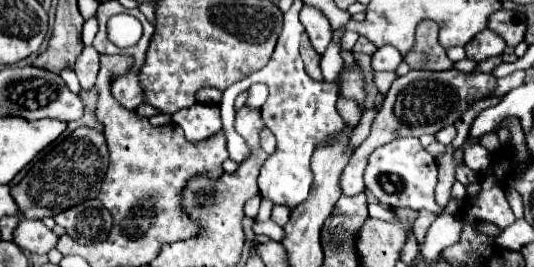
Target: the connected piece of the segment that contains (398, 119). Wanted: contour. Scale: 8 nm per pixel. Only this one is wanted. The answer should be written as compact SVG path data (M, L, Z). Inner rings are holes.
M451 68L451 70L443 70L443 72L411 70L409 74L397 78L397 80L393 82L393 86L389 88L389 92L385 94L385 100L383 100L381 112L377 114L377 118L375 118L375 122L373 122L373 126L371 126L371 134L369 134L369 138L367 138L367 140L355 150L355 154L351 156L347 168L345 168L343 174L341 174L339 184L341 184L343 196L355 196L355 194L359 194L359 192L365 190L365 186L363 186L363 170L365 170L365 166L367 166L367 158L369 158L371 150L375 150L377 146L383 146L383 144L387 144L387 142L391 142L391 140L403 138L403 136L414 136L419 138L423 136L423 134L435 134L435 132L439 132L441 128L451 126L457 118L463 116L463 112L469 108L471 102L489 98L491 92L495 90L495 86L497 86L497 78L495 78L493 74L483 74L483 72L467 72L467 74L465 74L465 72L459 72L459 70L455 70L455 68ZM435 110L453 110L453 112L451 112L453 116L449 116L451 120L427 120L427 112L435 112Z

